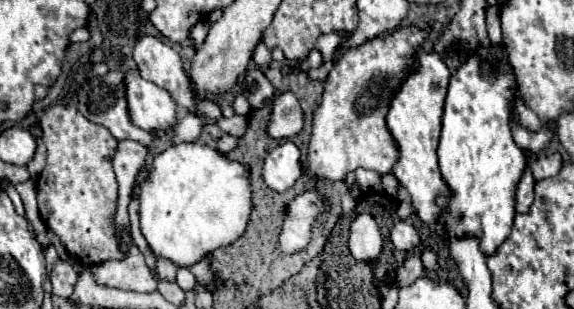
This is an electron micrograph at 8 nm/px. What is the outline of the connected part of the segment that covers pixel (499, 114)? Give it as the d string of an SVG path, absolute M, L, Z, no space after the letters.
M488 45L478 47L474 55L466 59L450 77L448 85L448 97L444 105L444 119L442 119L442 135L438 145L438 163L444 181L452 189L452 197L442 197L440 205L446 207L444 223L448 229L448 237L462 237L472 235L480 239L480 251L486 255L492 255L498 245L510 235L512 221L514 221L514 195L518 181L526 169L526 155L524 151L514 143L510 121L516 117L514 101L518 83L514 77L514 69L510 69L510 63L506 57L504 45Z

